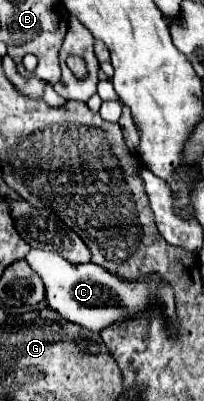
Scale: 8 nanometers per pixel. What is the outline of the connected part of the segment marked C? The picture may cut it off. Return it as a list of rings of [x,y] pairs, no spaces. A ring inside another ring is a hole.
[[[31,249],[25,259],[43,279],[49,307],[55,309],[63,319],[99,333],[101,329],[127,321],[139,313],[159,311],[167,321],[169,335],[173,339],[177,337],[173,287],[169,287],[167,281],[161,283],[159,281],[161,277],[157,277],[157,273],[149,273],[145,277],[139,277],[137,281],[123,281],[121,277],[101,269],[101,265],[93,261],[83,265],[71,265],[59,253],[41,251],[41,249]]]

